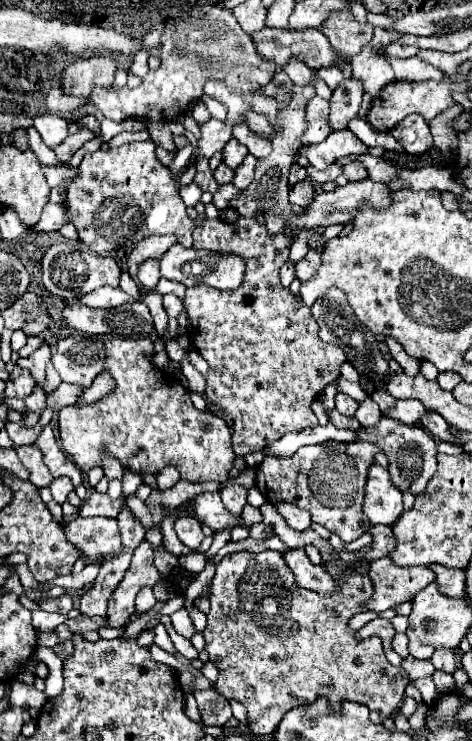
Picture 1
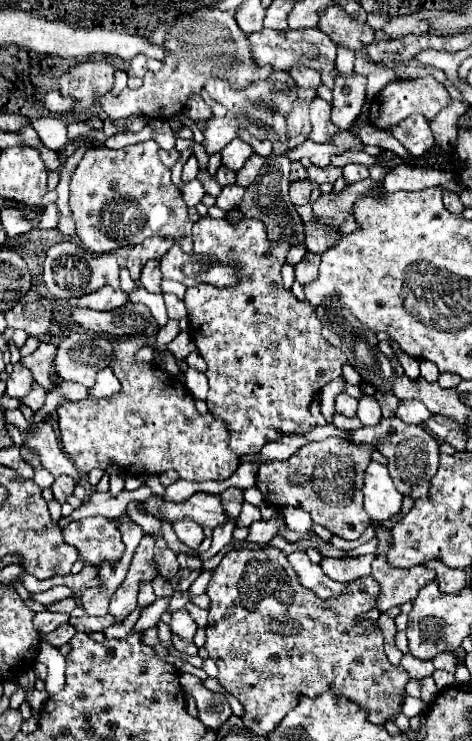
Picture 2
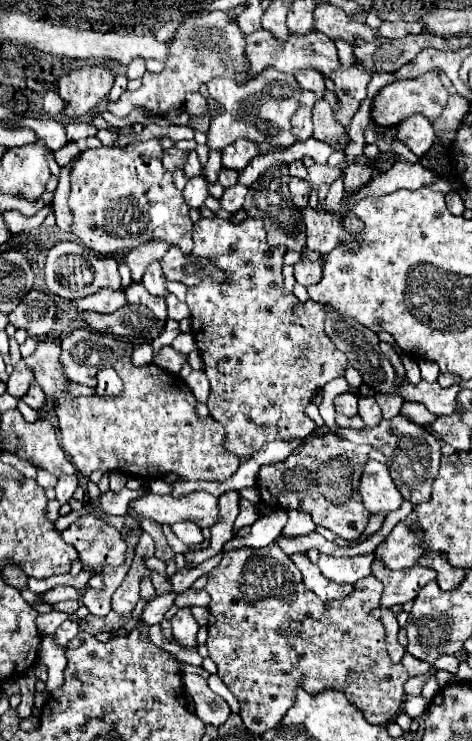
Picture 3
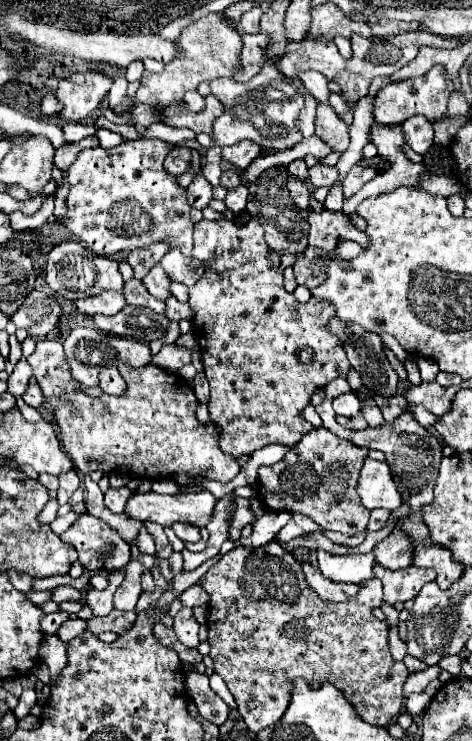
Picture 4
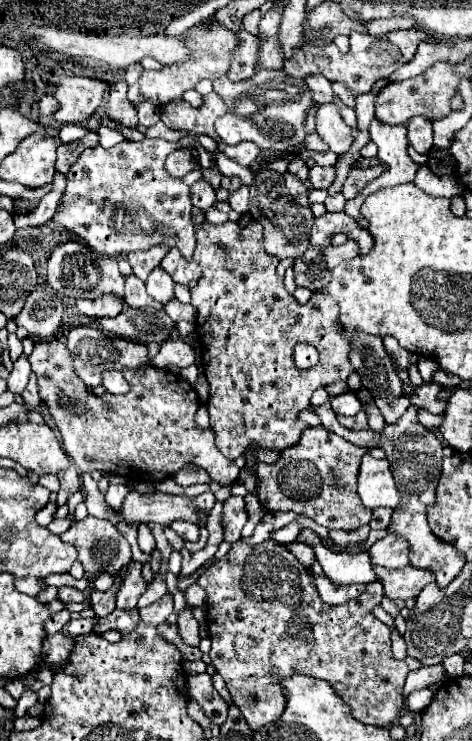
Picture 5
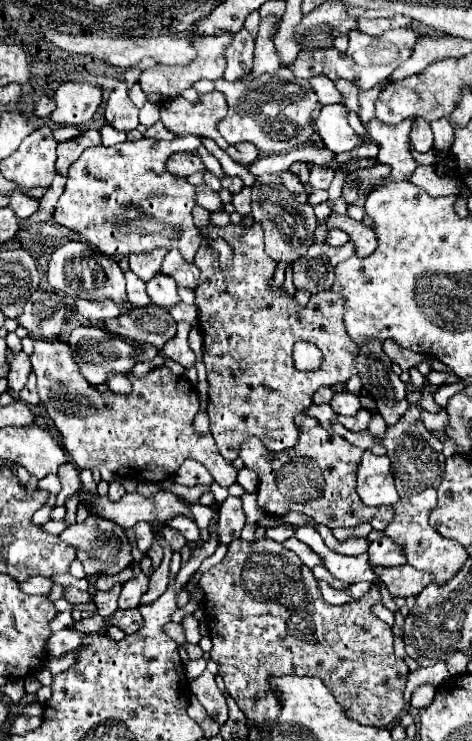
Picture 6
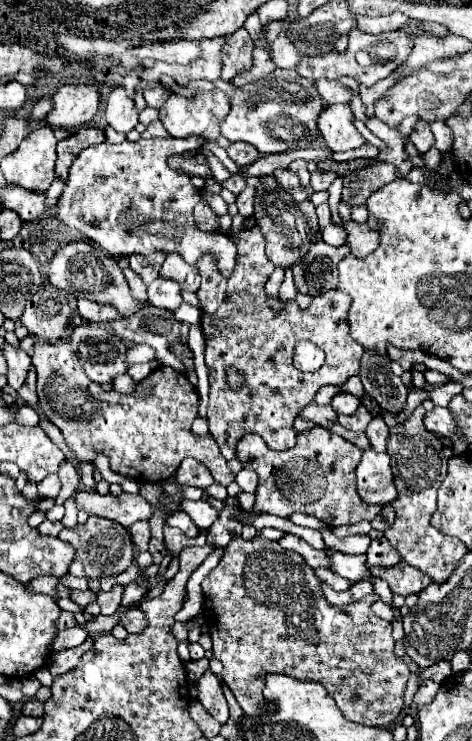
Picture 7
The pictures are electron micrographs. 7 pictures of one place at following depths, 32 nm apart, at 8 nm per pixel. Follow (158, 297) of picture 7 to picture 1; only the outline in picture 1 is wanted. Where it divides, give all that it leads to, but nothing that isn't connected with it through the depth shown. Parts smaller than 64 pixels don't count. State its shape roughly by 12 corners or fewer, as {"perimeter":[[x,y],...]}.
{"perimeter":[[158,260],[138,266],[138,280],[154,290],[160,280]]}

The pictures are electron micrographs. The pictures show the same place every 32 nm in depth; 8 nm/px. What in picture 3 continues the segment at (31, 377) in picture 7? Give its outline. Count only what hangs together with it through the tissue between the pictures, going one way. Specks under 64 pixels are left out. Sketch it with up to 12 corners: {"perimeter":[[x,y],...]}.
{"perimeter":[[36,382],[30,384],[30,390],[22,400],[40,410],[44,406],[46,394]]}

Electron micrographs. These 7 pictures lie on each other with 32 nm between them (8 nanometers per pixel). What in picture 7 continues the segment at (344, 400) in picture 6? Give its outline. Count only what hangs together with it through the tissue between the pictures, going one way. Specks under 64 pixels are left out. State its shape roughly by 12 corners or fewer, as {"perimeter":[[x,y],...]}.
{"perimeter":[[338,392],[332,398],[336,414],[352,416],[360,400],[354,394]]}

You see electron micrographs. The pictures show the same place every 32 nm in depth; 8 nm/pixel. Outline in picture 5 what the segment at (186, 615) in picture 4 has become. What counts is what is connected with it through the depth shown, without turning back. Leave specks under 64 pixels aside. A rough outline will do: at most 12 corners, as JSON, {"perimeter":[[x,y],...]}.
{"perimeter":[[191,609],[180,611],[176,626],[188,646],[200,644]]}

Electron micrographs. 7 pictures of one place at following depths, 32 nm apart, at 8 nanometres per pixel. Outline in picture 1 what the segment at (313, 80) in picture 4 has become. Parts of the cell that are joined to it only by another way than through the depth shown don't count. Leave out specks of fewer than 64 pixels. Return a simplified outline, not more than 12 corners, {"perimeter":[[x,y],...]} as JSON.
{"perimeter":[[290,58],[282,70],[294,84],[312,82],[312,70],[304,62]]}

